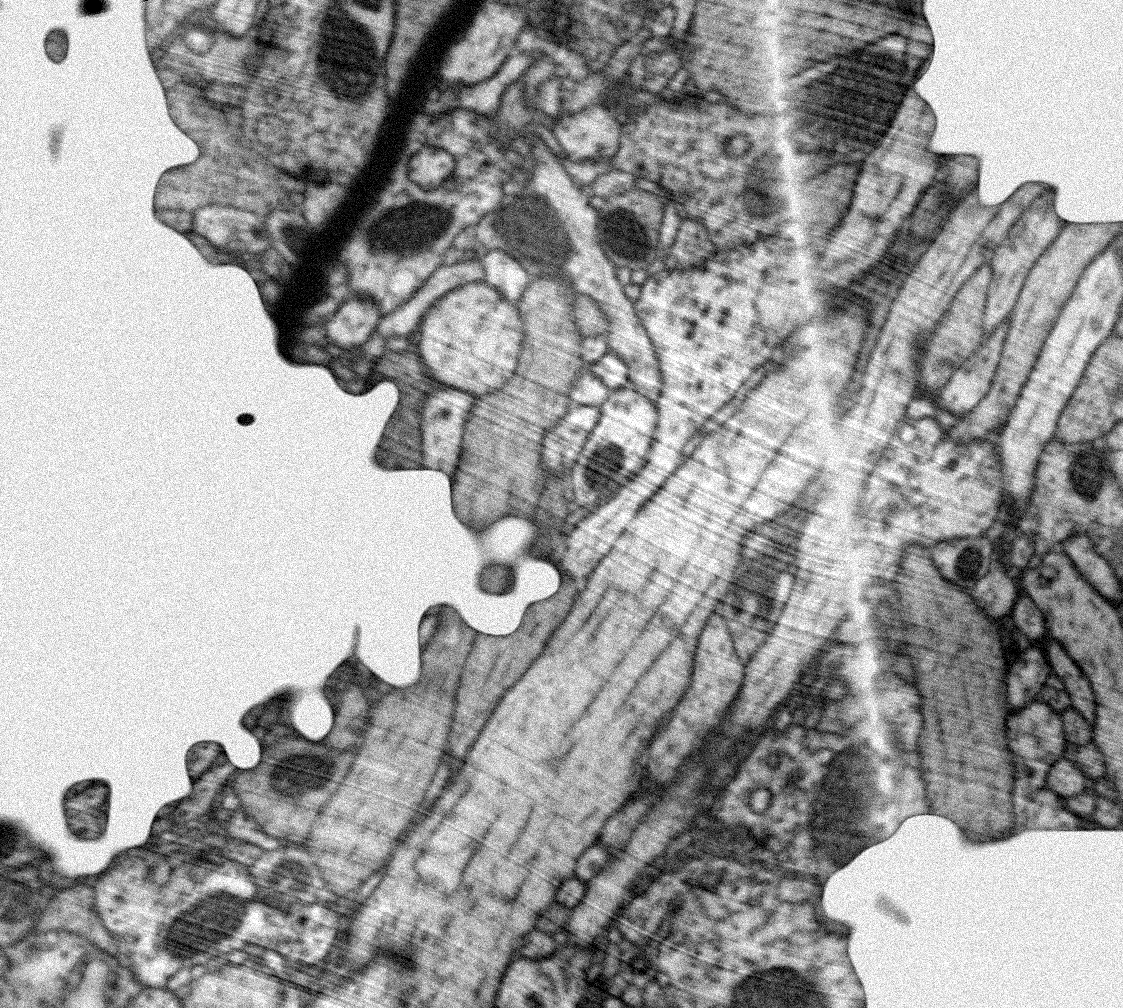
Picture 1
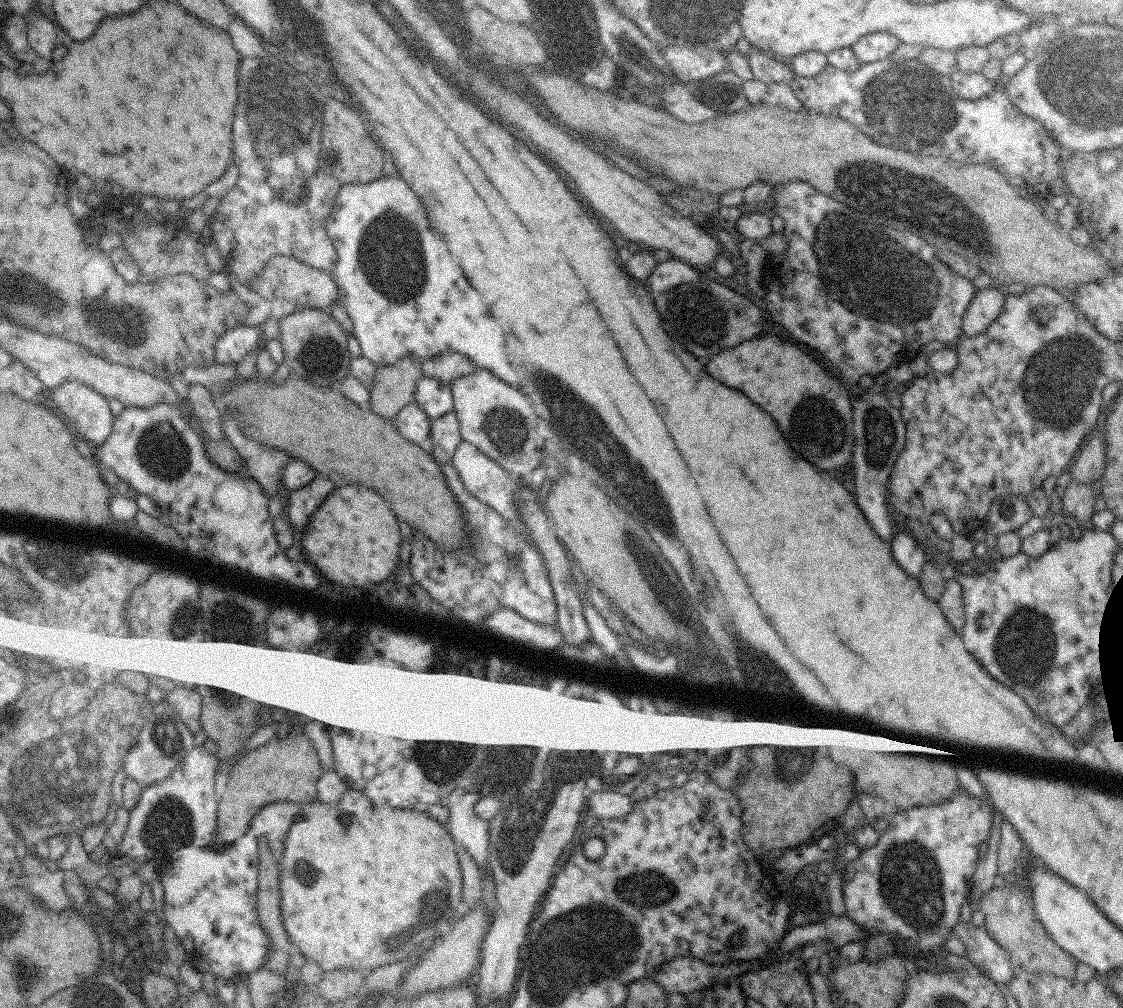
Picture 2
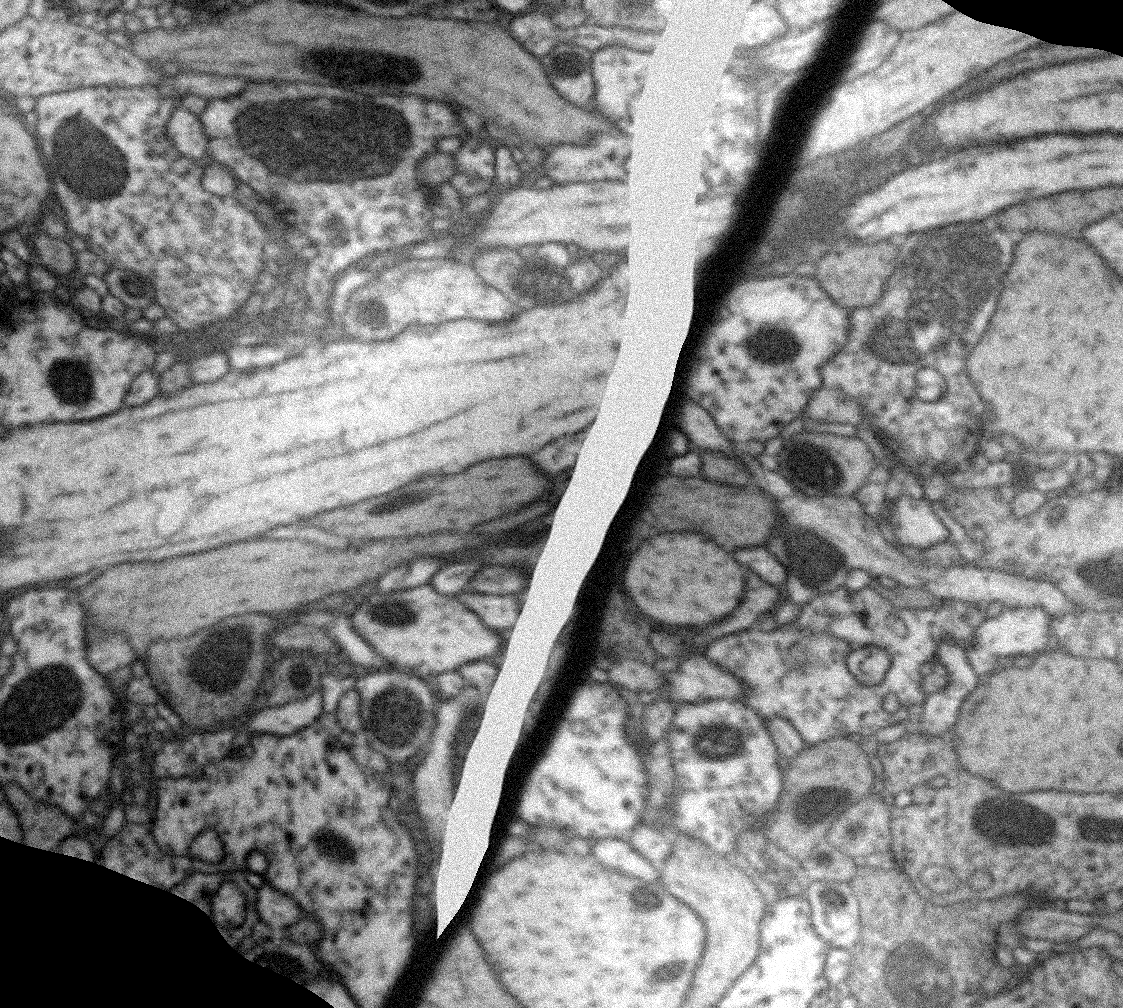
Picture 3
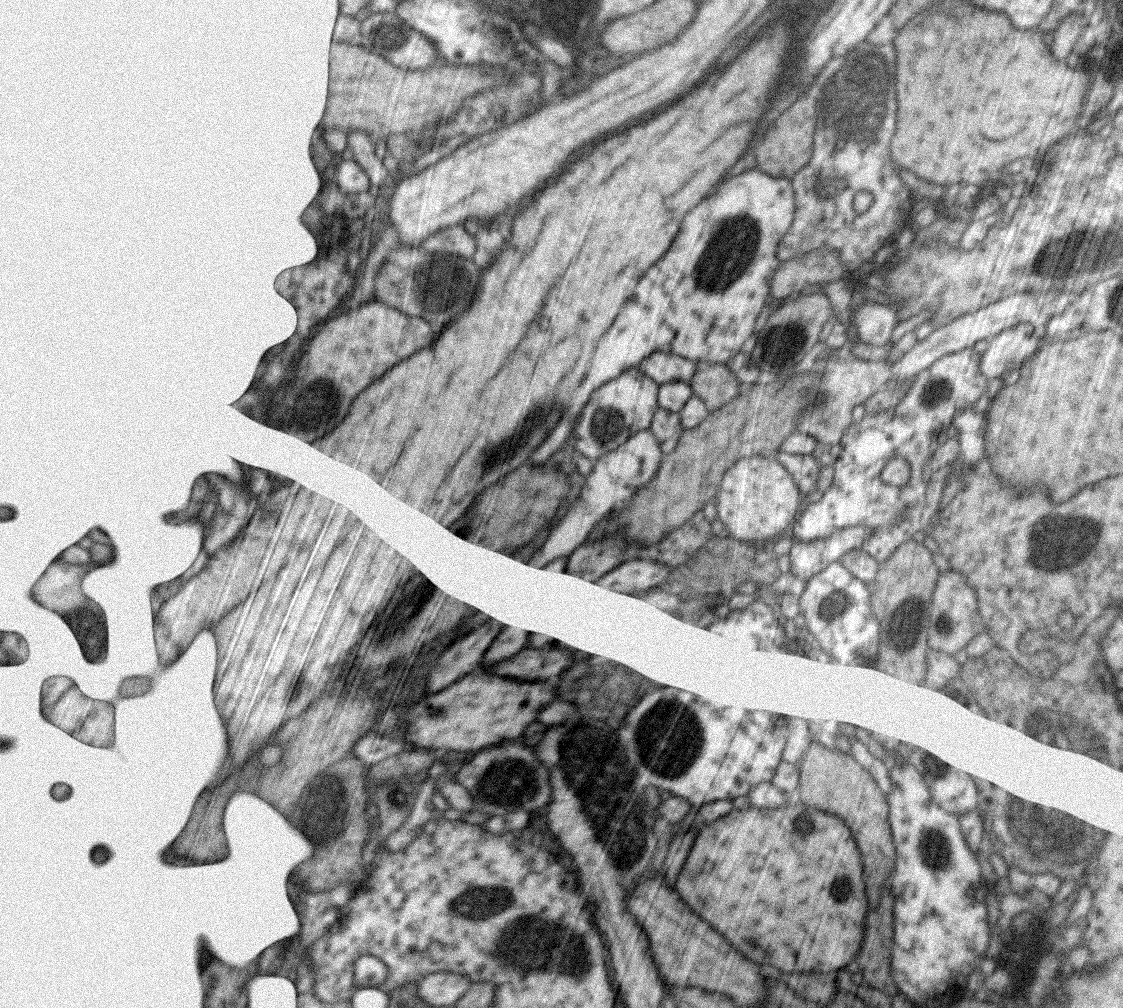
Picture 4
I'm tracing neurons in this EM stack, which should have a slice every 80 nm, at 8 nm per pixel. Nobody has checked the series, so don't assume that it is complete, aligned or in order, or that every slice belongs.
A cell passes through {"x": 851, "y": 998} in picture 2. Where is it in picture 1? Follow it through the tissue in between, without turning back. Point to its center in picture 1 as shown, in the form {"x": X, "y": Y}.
{"x": 71, "y": 909}

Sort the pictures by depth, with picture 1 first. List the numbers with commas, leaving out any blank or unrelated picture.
1, 3, 4, 2

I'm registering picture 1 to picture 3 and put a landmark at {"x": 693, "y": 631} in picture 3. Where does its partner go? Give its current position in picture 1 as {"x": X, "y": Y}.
{"x": 416, "y": 317}

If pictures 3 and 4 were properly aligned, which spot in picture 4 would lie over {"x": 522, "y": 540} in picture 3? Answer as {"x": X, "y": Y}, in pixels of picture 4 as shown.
{"x": 568, "y": 542}

